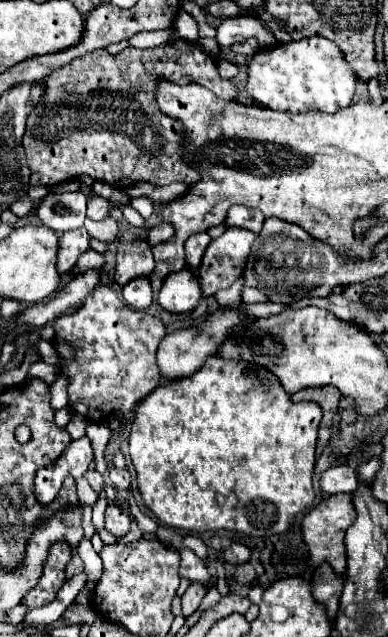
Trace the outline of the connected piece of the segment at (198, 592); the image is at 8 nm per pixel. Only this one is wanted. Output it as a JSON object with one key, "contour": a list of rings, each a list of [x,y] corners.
{"contour":[[[190,583],[190,587],[182,595],[182,615],[190,617],[200,607],[200,601],[204,599],[204,595],[206,595],[206,589],[202,583]]]}

